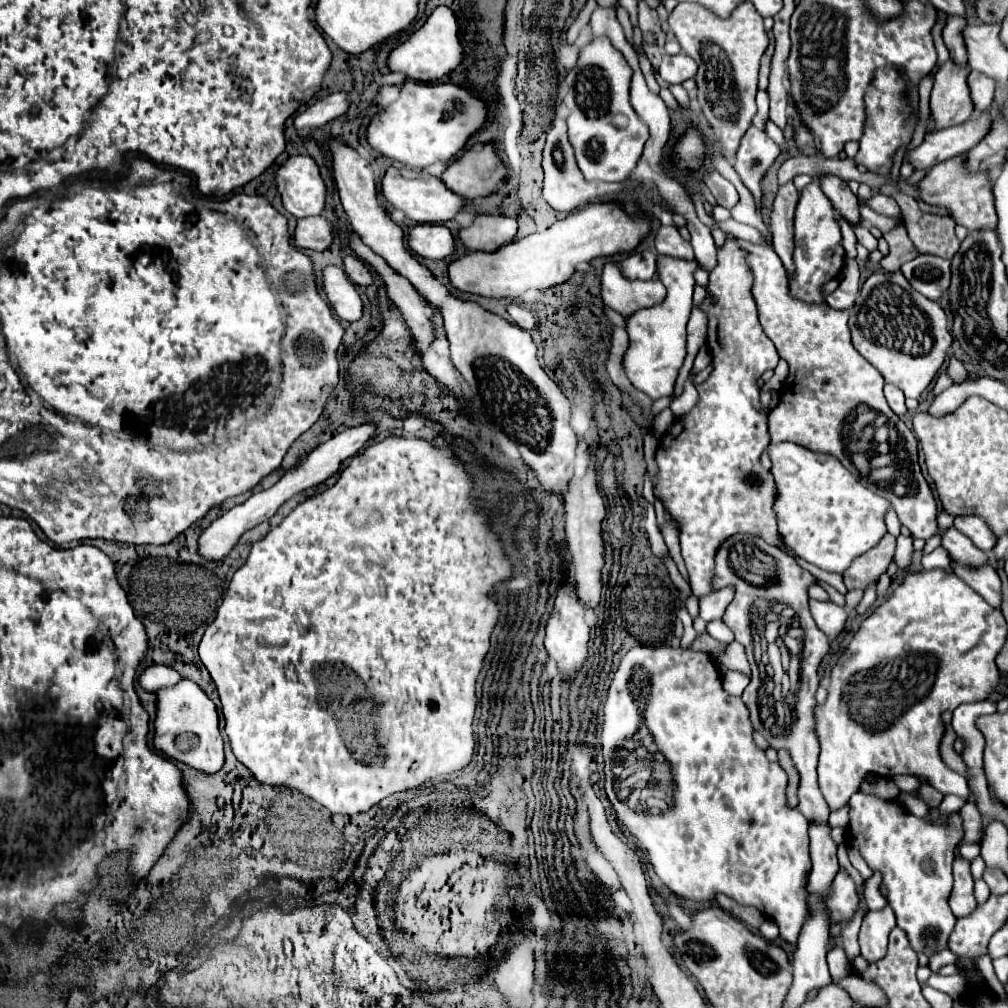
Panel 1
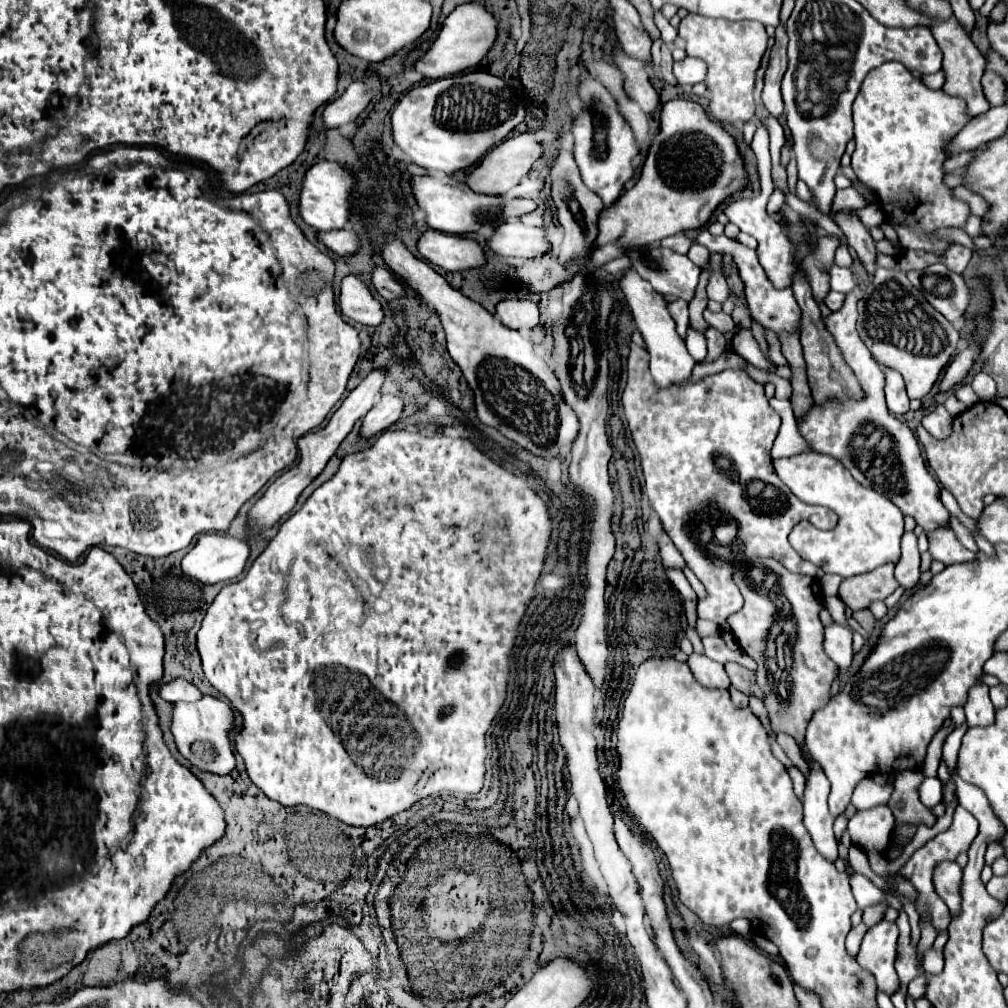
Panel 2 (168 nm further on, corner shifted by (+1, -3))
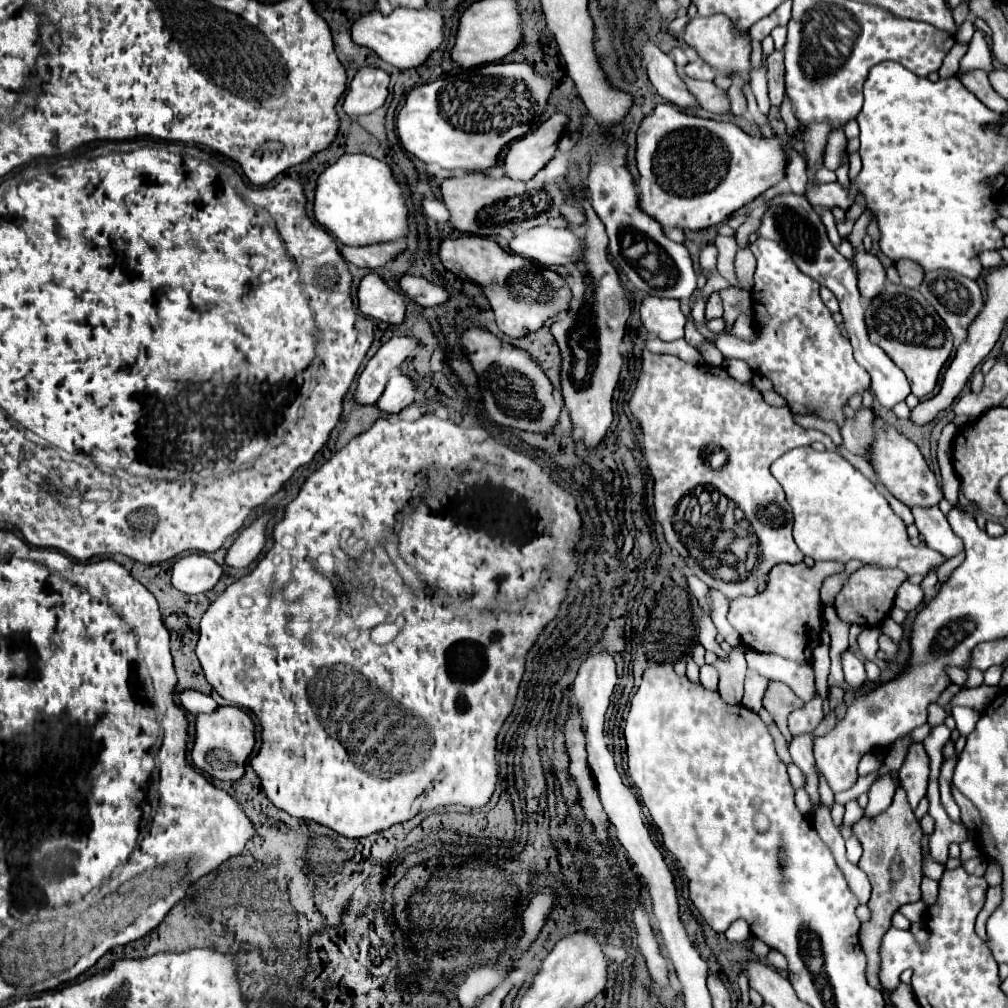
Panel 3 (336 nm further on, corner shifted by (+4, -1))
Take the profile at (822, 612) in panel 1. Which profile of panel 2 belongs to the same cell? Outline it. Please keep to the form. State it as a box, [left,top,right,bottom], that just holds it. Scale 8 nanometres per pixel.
[823,621,853,671]

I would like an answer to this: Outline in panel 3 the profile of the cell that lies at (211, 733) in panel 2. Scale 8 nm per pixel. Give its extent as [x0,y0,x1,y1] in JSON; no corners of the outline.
[192,707,256,781]

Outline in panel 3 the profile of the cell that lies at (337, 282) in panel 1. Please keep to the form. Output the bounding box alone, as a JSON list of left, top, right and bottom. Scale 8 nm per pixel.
[358,273,406,325]

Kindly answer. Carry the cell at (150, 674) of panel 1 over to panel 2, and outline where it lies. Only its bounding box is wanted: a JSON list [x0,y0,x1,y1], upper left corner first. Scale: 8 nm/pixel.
[157,677,201,703]

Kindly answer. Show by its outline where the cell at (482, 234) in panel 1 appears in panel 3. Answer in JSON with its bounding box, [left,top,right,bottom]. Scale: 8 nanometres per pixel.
[510,225,584,265]

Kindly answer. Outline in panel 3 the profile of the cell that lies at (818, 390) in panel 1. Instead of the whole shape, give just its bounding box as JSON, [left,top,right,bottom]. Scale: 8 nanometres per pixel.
[872,419,944,507]

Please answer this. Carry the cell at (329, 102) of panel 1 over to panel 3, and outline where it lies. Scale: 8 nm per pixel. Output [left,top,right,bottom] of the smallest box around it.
[344,67,390,117]

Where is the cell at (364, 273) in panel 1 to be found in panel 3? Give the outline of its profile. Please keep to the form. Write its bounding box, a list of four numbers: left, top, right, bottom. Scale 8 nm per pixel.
[400,275,450,307]

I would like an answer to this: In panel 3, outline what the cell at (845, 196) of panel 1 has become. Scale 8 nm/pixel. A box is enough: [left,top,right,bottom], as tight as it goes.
[854,247,886,301]

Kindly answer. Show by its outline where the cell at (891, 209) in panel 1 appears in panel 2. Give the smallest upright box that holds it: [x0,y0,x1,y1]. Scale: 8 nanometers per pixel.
[833,187,867,213]

